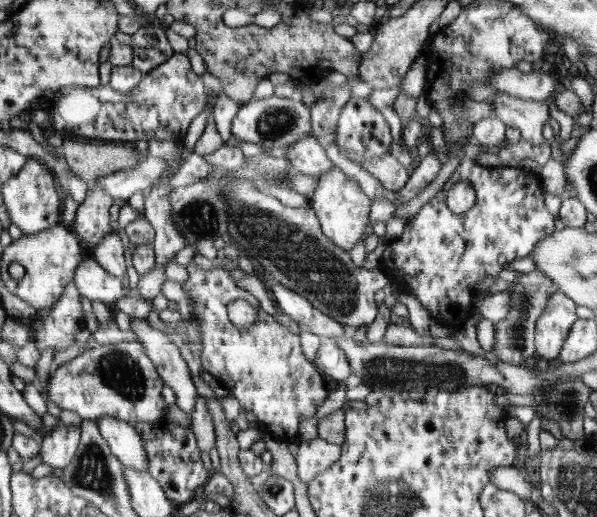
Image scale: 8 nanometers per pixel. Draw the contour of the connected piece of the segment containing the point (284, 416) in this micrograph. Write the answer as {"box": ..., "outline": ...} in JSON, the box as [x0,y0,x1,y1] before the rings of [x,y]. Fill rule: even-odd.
{"box":[181,259,328,439],"outline":[[[192,259],[184,267],[187,270],[187,279],[181,286],[183,286],[187,297],[194,301],[194,318],[198,322],[198,326],[200,326],[202,342],[202,367],[209,374],[219,379],[222,386],[238,400],[244,410],[252,412],[256,416],[261,428],[264,428],[279,439],[294,437],[294,434],[298,434],[300,420],[314,417],[318,412],[318,408],[323,406],[324,400],[328,396],[326,382],[324,382],[320,370],[302,352],[299,336],[292,334],[290,330],[284,330],[284,326],[274,320],[274,315],[266,313],[260,307],[256,297],[250,292],[238,288],[236,282],[230,278],[230,274],[224,270],[224,266],[207,271],[198,267],[198,264]],[[236,299],[247,300],[252,306],[257,308],[259,320],[251,328],[238,328],[230,322],[227,306]]]}

